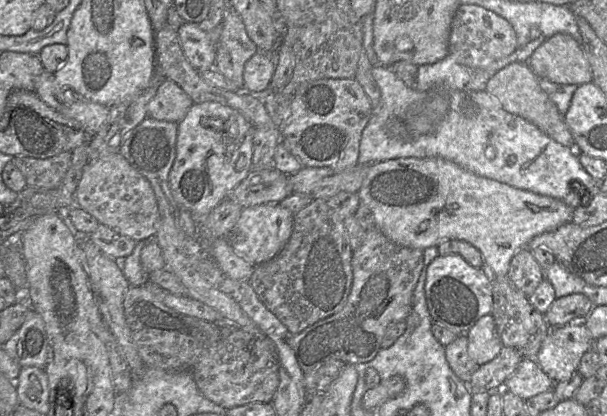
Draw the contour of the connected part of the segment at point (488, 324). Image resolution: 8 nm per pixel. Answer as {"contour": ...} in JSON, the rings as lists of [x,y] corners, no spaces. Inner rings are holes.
{"contour":[[[482,316],[466,334],[468,354],[481,366],[493,360],[503,347],[493,317]]]}

